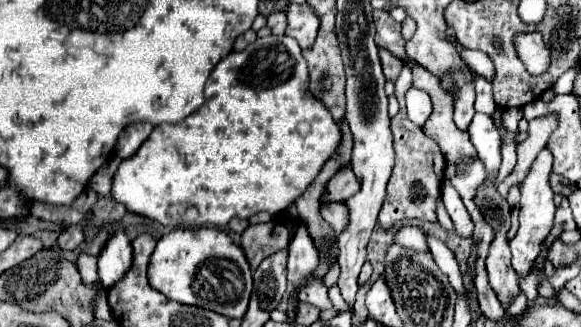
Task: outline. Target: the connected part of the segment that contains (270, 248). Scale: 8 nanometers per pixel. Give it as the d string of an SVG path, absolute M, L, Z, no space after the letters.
M270 221L270 223L250 225L242 233L242 247L250 261L250 267L256 269L260 265L260 261L266 259L268 255L272 255L280 249L286 249L290 239L292 239L292 235L290 235L290 231L286 233L286 225L282 225L282 223Z

